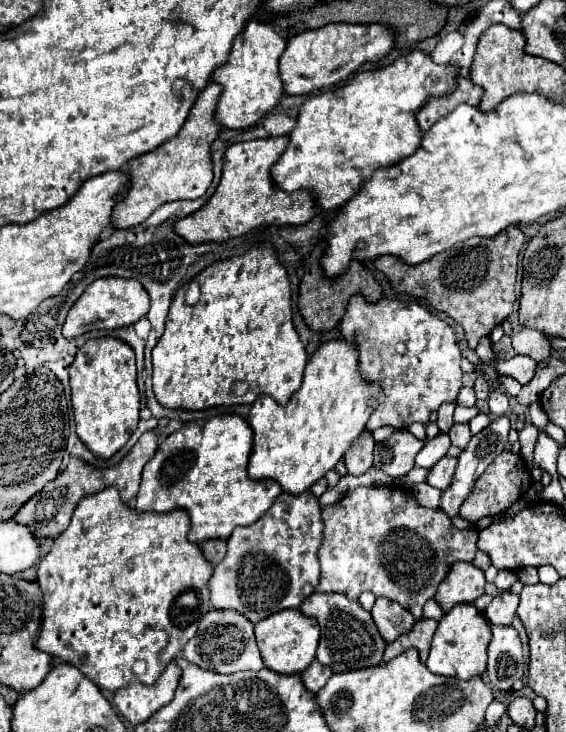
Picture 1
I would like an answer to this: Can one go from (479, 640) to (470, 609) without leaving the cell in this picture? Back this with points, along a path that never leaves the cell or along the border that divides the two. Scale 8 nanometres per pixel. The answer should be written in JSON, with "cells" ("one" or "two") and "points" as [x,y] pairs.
{"cells":"one","points":[[471,636]]}

